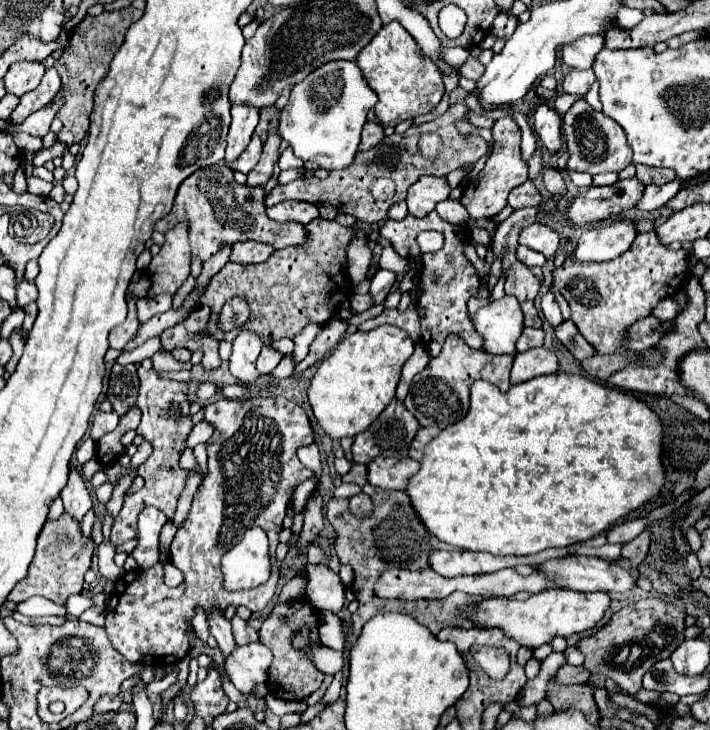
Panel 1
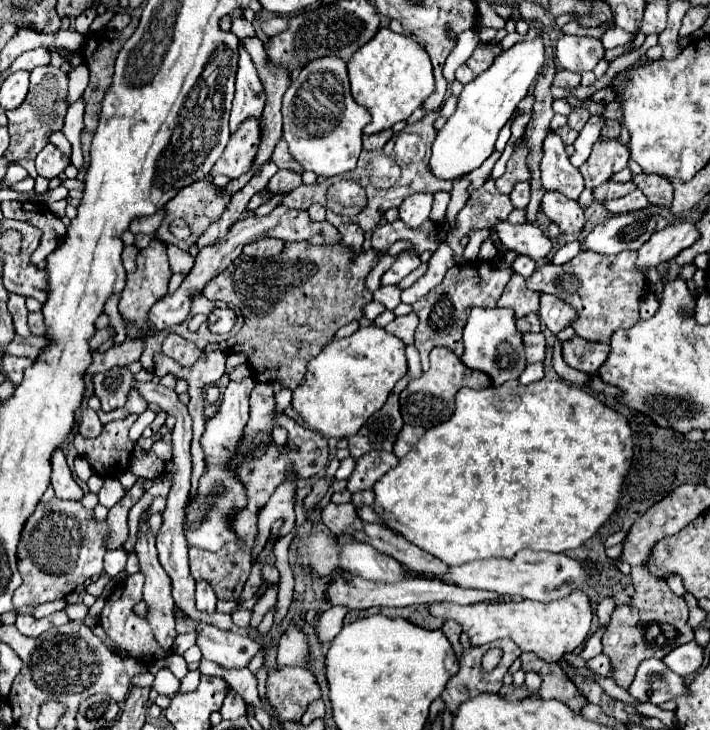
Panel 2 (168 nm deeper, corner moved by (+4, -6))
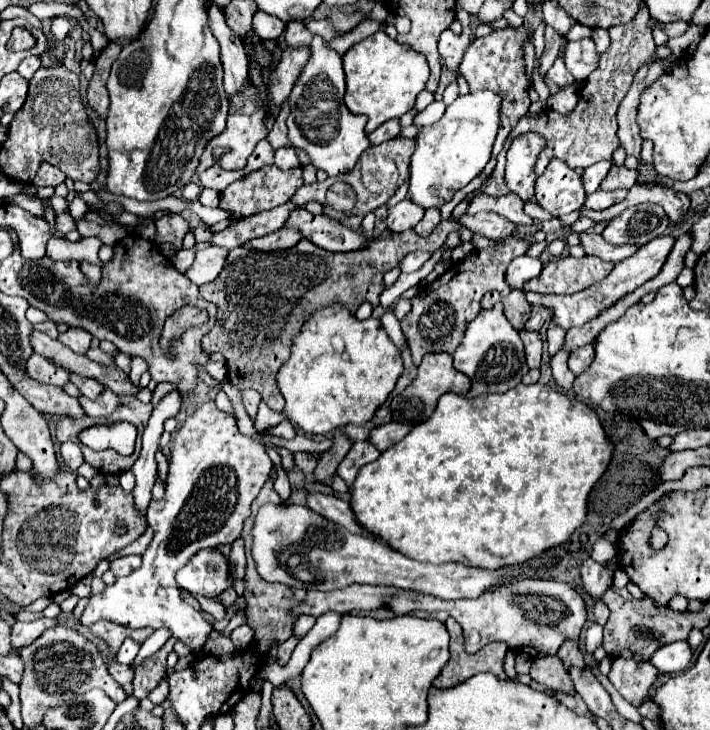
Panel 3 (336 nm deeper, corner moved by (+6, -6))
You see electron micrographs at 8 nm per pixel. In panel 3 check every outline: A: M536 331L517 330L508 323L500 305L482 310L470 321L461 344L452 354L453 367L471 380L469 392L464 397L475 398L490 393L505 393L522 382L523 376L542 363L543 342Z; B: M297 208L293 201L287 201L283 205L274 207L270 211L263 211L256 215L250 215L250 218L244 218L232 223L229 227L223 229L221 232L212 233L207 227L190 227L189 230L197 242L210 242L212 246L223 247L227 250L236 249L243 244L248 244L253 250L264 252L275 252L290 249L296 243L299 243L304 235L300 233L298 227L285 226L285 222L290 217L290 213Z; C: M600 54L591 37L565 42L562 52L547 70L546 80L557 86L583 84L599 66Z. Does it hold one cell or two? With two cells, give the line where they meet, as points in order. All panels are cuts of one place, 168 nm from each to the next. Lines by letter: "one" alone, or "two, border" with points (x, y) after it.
A: two, border (519, 332), (518, 335), (523, 343), (525, 362), (529, 370)
B: two, border (284, 226), (267, 234), (252, 237), (248, 243)
C: two, border (562, 52), (564, 64), (572, 75), (574, 82)

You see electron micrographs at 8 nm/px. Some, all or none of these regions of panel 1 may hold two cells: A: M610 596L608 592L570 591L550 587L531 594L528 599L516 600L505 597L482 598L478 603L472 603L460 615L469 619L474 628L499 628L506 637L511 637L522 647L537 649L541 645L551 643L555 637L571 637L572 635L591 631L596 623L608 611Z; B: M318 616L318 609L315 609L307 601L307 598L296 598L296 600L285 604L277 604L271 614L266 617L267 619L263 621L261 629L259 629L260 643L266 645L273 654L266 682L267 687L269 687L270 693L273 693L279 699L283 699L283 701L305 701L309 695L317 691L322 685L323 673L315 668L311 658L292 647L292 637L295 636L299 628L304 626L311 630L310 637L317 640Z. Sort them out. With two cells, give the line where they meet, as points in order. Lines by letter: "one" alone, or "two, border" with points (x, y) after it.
A: one
B: one

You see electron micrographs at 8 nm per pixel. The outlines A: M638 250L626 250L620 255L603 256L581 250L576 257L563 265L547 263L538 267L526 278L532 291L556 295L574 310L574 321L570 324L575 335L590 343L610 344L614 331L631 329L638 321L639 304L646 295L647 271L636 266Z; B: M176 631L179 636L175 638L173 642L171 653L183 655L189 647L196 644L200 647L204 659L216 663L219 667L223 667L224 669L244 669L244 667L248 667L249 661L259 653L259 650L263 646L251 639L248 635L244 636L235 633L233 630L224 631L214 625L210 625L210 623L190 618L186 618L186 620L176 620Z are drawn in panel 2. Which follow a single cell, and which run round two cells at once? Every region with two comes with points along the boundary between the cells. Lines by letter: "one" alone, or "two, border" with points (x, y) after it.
A: one
B: two, border (179, 635), (196, 628), (199, 632), (196, 643)

